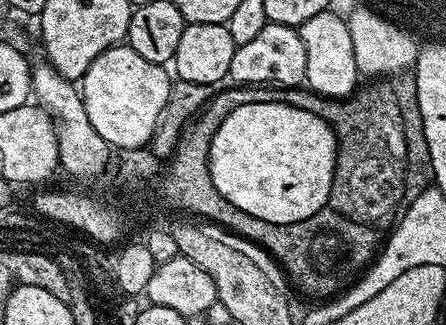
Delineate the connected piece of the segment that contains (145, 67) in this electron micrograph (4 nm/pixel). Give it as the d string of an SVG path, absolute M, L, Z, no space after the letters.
M121 45L106 49L106 53L94 57L94 65L86 69L82 80L86 117L90 125L94 125L98 137L102 137L108 143L109 148L129 151L135 147L148 147L160 123L160 116L164 114L168 104L173 82L173 76L167 66L154 61L146 61L146 57L142 57L142 53L138 53L133 47Z

